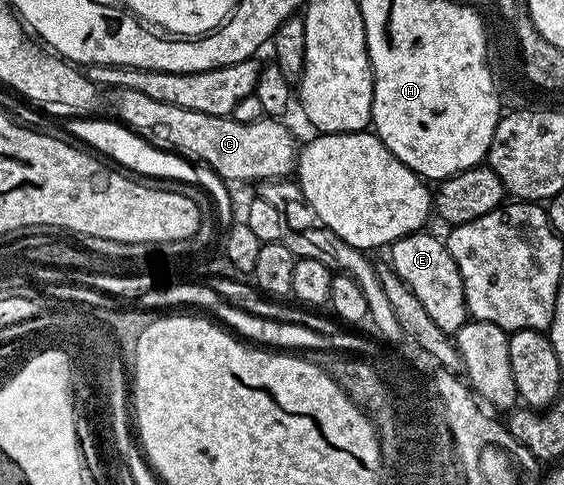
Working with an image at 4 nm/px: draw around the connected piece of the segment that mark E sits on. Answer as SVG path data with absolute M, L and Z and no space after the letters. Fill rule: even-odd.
M416 233L401 237L396 243L390 244L390 270L401 277L408 289L425 305L425 313L437 321L437 325L445 332L454 333L461 325L469 322L465 289L461 281L461 273L457 269L457 261L449 253L446 242L435 235Z

